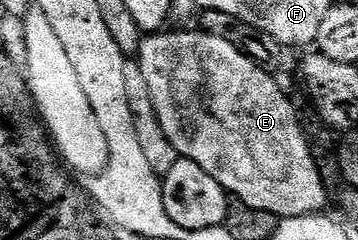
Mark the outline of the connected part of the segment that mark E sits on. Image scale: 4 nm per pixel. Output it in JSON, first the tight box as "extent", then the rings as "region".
{"extent":[137,30,325,218],"region":[[[162,30],[156,34],[146,35],[137,51],[137,61],[143,80],[147,83],[147,90],[151,102],[155,106],[155,114],[159,118],[159,126],[163,126],[163,134],[171,142],[174,153],[178,157],[195,162],[224,186],[230,197],[241,199],[240,203],[246,208],[254,208],[260,212],[269,212],[278,218],[291,216],[311,216],[322,211],[325,204],[325,184],[321,181],[321,172],[317,169],[317,164],[313,161],[313,152],[309,149],[309,144],[305,141],[305,136],[301,133],[301,120],[299,115],[292,108],[286,89],[281,89],[271,77],[266,69],[249,56],[244,56],[239,49],[231,42],[223,42],[223,38],[215,38],[209,32],[194,30],[194,32],[169,32]]]}

